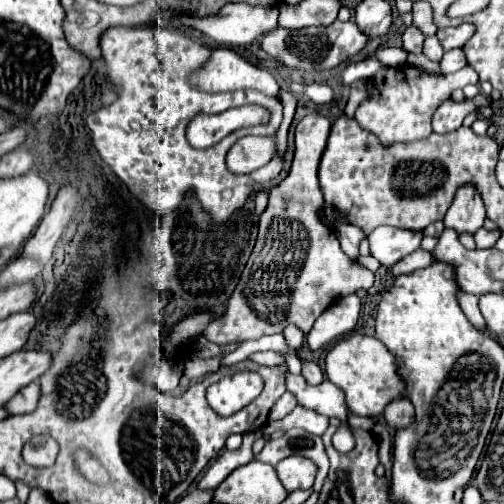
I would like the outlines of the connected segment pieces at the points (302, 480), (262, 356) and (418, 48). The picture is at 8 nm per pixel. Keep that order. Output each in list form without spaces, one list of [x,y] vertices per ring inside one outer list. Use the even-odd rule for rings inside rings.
[[[288,456],[276,464],[276,472],[288,492],[298,490],[298,488],[308,490],[312,488],[314,478],[316,478],[316,464],[310,458]]]
[[[254,352],[254,354],[248,356],[248,360],[262,364],[262,366],[278,366],[278,364],[284,362],[276,352]]]
[[[412,26],[412,28],[406,28],[402,42],[404,42],[404,48],[406,48],[408,52],[412,52],[412,54],[422,54],[424,34],[422,34],[418,28],[414,28],[414,26]]]

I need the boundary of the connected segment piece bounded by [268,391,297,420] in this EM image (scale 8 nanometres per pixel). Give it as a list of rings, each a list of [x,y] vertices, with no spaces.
[[[286,391],[281,398],[274,404],[269,412],[269,420],[281,420],[287,416],[297,405],[293,394]]]

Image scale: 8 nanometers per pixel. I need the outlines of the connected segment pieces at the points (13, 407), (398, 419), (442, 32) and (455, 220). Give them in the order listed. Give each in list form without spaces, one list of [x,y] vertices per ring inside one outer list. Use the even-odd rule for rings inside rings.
[[[32,382],[6,404],[6,410],[10,414],[28,414],[36,410],[38,402],[40,402],[40,382]]]
[[[400,396],[386,406],[384,418],[394,428],[406,428],[414,422],[414,406],[406,396]]]
[[[460,24],[456,27],[440,28],[436,33],[444,50],[464,46],[466,40],[468,40],[472,34],[474,34],[474,26],[472,26],[472,24]]]
[[[468,182],[468,186],[460,186],[460,190],[456,190],[454,202],[444,216],[444,226],[454,228],[458,234],[460,232],[474,234],[482,226],[484,218],[486,218],[484,202],[482,202],[476,186],[472,186],[472,182]]]

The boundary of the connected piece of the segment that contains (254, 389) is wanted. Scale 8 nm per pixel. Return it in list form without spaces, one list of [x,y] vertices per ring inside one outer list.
[[[238,372],[210,386],[208,404],[222,416],[230,416],[250,404],[262,392],[262,378],[252,372]]]

